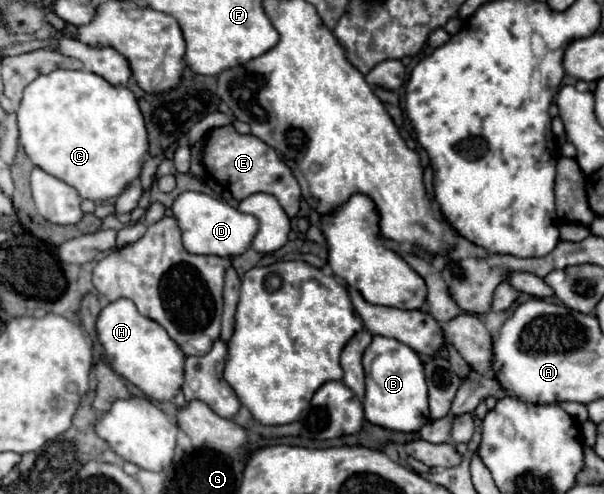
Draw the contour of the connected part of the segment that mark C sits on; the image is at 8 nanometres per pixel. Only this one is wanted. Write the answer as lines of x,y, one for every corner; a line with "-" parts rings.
53,70
33,80
17,110
19,142
29,160
51,176
73,186
81,198
103,202
119,196
133,180
139,178
149,152
145,122
137,98
127,86
113,86
105,78
87,70

